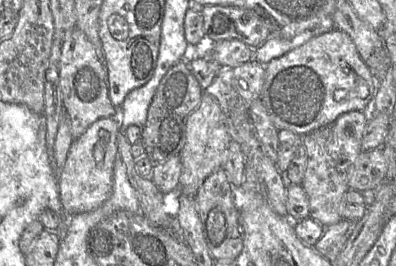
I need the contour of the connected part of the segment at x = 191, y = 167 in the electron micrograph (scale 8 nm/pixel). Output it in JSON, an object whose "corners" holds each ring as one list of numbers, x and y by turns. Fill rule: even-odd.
{"corners":[[204,90,200,104,185,119,185,126,185,144,179,154,182,169,178,188,181,193,196,196,205,179,222,167,232,138,224,109,213,95]]}

